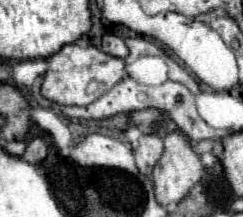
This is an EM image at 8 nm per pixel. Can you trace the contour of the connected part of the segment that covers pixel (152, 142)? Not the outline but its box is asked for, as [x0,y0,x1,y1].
[133,136,163,176]

